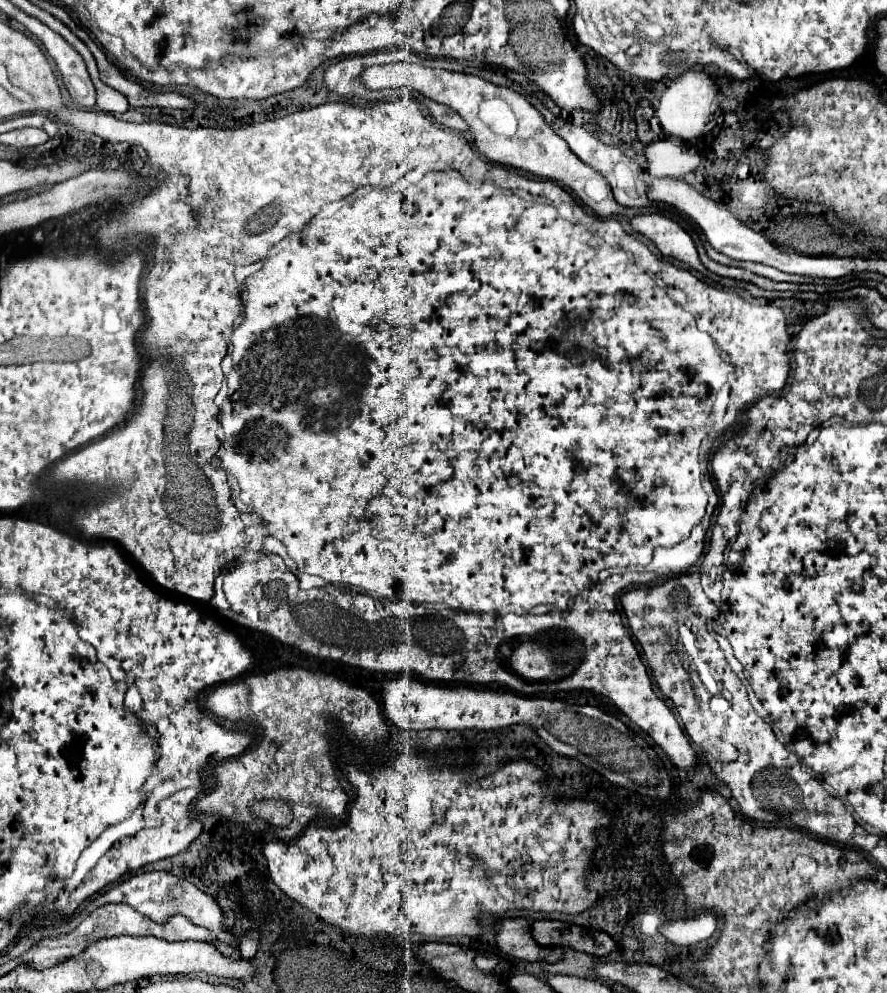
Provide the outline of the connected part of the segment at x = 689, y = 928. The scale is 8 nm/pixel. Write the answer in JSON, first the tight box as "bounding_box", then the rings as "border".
{"bounding_box":[660,913,716,945],"border":[[[702,913],[702,915],[690,915],[686,919],[668,921],[660,927],[664,937],[676,945],[694,945],[704,939],[708,939],[716,931],[716,915],[714,913]]]}

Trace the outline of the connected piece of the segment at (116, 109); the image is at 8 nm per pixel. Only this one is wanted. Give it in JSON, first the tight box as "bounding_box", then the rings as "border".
{"bounding_box":[96,81,128,115],"border":[[[100,81],[100,85],[96,87],[96,101],[98,101],[98,109],[104,113],[112,113],[112,115],[122,115],[124,111],[128,111],[128,99],[118,93],[116,89],[108,87],[106,83]]]}

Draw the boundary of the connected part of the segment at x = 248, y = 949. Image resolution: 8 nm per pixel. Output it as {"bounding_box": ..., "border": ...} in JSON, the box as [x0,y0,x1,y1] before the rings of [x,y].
{"bounding_box":[242,929,262,959],"border":[[[250,929],[244,933],[244,937],[242,937],[242,957],[244,959],[252,959],[256,955],[258,945],[260,945],[260,937],[262,935],[256,929]]]}

